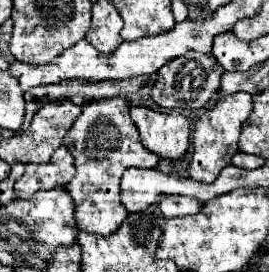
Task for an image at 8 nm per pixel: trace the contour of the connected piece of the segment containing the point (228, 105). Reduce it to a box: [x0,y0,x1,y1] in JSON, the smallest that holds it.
[187,93,253,183]

